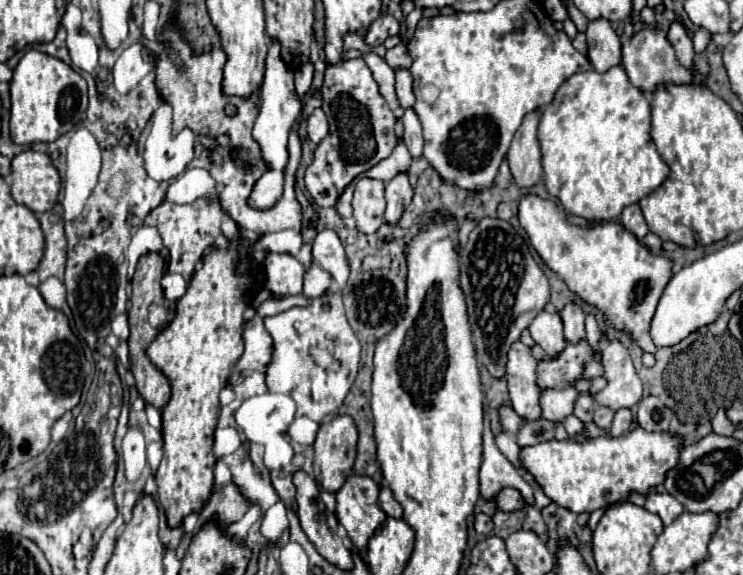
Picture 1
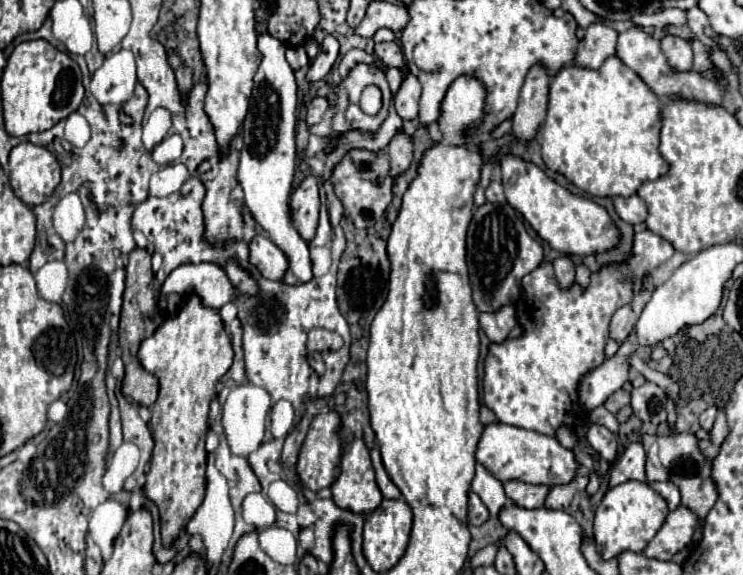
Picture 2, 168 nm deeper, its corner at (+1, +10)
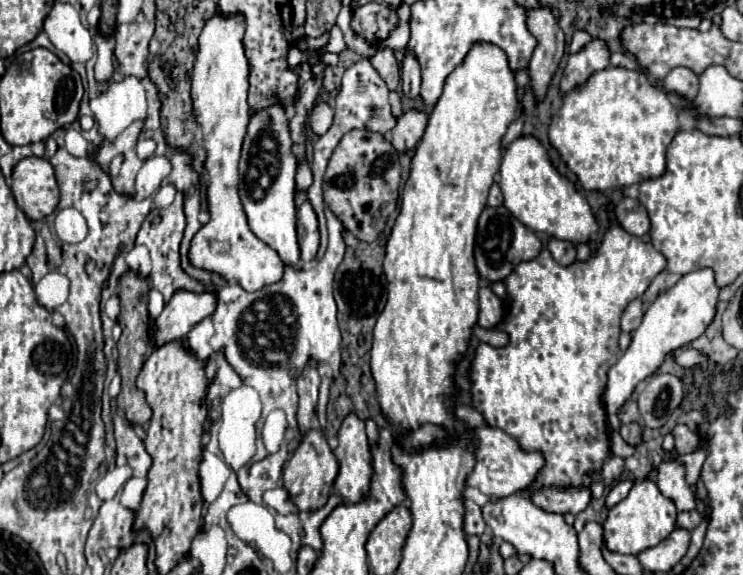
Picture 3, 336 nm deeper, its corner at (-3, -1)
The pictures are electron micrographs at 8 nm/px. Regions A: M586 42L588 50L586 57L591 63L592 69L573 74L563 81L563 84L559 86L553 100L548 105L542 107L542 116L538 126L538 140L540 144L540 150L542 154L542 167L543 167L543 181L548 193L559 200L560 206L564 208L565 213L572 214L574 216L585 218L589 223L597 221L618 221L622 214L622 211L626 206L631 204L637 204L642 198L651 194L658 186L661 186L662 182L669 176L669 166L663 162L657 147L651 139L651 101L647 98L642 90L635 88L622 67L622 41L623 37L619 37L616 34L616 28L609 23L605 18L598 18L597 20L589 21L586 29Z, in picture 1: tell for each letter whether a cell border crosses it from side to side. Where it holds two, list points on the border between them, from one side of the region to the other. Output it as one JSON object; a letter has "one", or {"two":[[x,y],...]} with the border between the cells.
{"A":{"two":[[620,64],[613,65],[601,73],[592,69]]}}

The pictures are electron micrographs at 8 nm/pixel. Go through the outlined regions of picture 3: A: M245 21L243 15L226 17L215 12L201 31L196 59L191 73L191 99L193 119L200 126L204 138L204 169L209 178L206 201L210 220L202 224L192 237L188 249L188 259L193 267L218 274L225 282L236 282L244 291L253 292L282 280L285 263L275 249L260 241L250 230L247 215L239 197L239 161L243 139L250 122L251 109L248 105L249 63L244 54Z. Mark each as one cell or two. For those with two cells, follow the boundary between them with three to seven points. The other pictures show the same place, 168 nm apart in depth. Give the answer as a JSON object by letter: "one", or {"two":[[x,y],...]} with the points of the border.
{"A":"one"}

